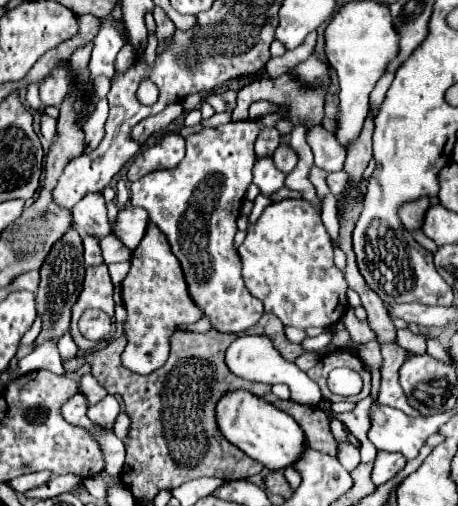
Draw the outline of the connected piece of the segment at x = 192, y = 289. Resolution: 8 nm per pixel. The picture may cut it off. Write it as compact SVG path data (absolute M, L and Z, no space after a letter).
M276 104L276 112L268 112L256 120L228 122L218 128L204 128L186 136L186 156L174 170L146 174L132 182L130 202L144 208L152 222L166 234L174 256L180 260L188 292L192 300L212 320L220 332L240 332L254 326L264 314L240 276L240 258L234 252L236 218L246 188L252 182L252 166L256 162L254 142L262 128L276 128L276 122L288 116L288 106Z

